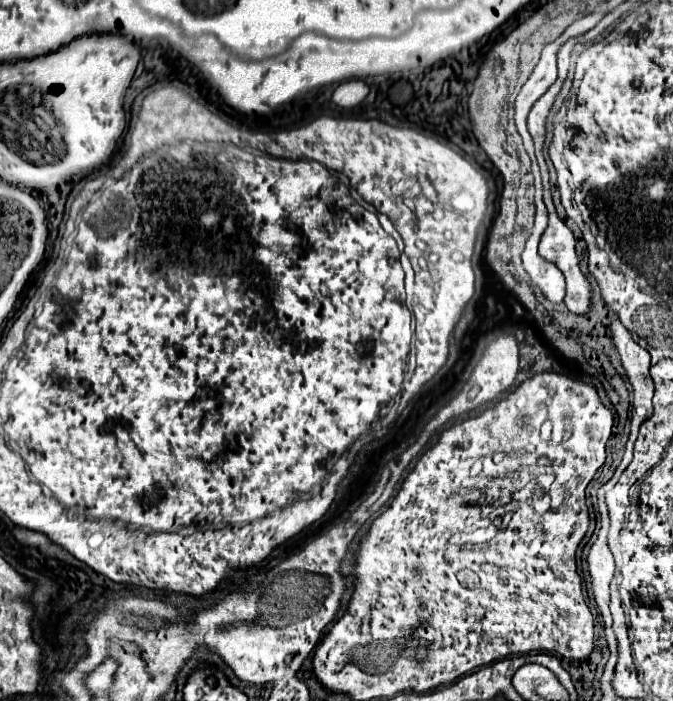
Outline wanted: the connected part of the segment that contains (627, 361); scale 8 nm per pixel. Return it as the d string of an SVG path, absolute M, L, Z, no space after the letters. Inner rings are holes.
M618 318L610 322L610 338L612 344L616 346L622 366L626 370L626 376L634 388L634 402L632 402L632 436L626 444L626 458L624 462L630 462L632 450L634 450L634 440L636 440L636 430L638 426L650 418L652 414L652 394L654 394L654 382L650 378L650 352L642 346L638 346L632 338L632 334L622 326Z

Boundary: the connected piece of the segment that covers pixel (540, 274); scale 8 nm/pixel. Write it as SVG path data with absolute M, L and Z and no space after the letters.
M536 158L532 160L532 174L534 174L534 182L536 182L536 222L534 222L534 230L526 242L526 248L522 252L522 264L526 274L530 276L532 284L536 284L540 288L540 292L554 304L560 304L564 298L564 278L562 272L552 264L546 262L538 256L538 242L542 232L548 226L548 214L546 214L546 206L542 202L542 184L540 184L540 170L538 170L538 162Z

